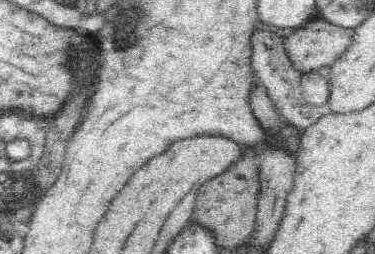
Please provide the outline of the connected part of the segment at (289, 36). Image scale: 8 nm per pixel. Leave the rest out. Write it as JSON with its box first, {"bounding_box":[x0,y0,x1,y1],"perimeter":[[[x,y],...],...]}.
{"bounding_box":[284,17,354,72],"perimeter":[[[319,17],[309,20],[304,26],[289,31],[284,36],[284,47],[298,72],[316,72],[323,66],[331,66],[353,42],[354,29],[343,28]]]}

